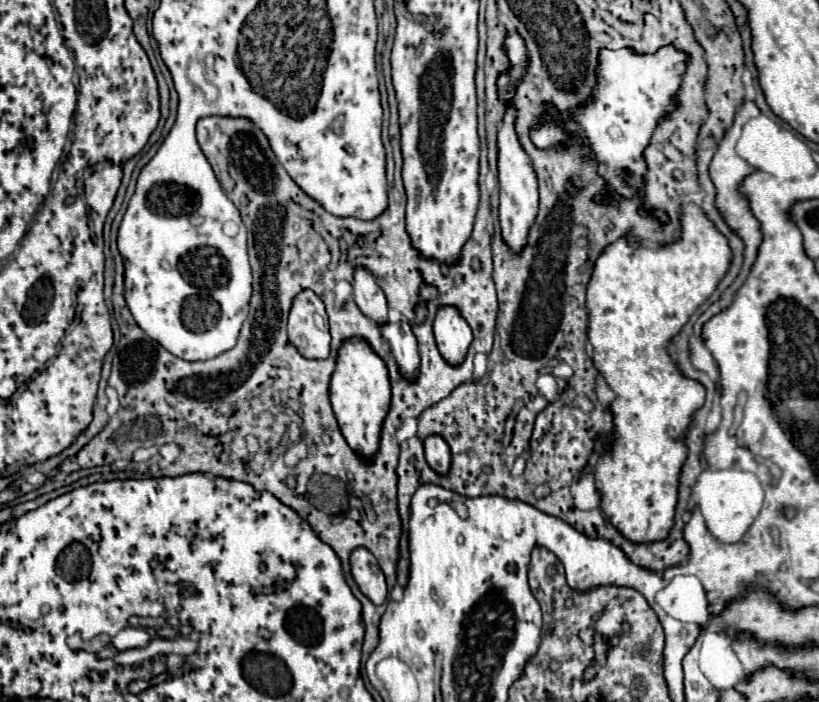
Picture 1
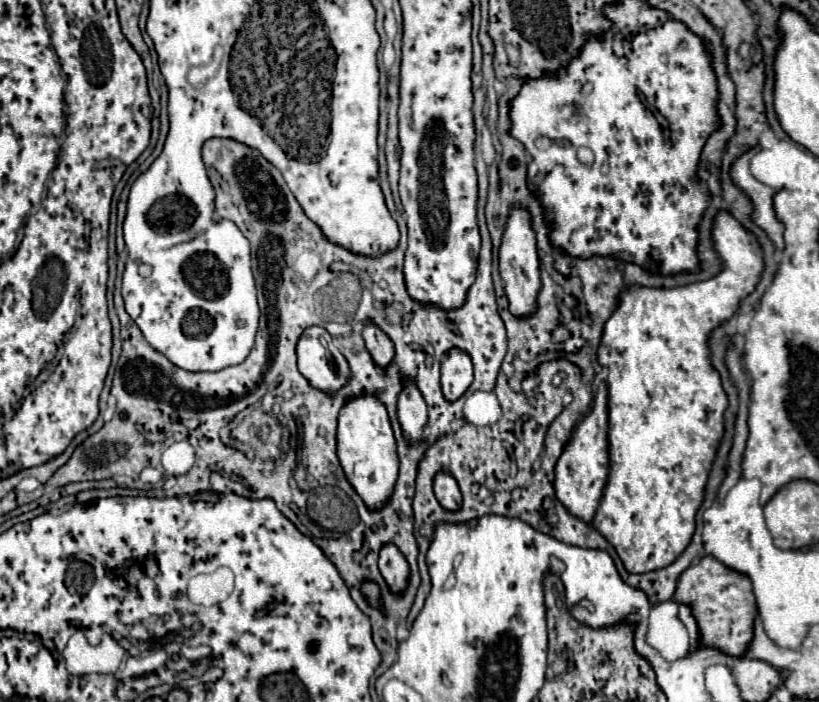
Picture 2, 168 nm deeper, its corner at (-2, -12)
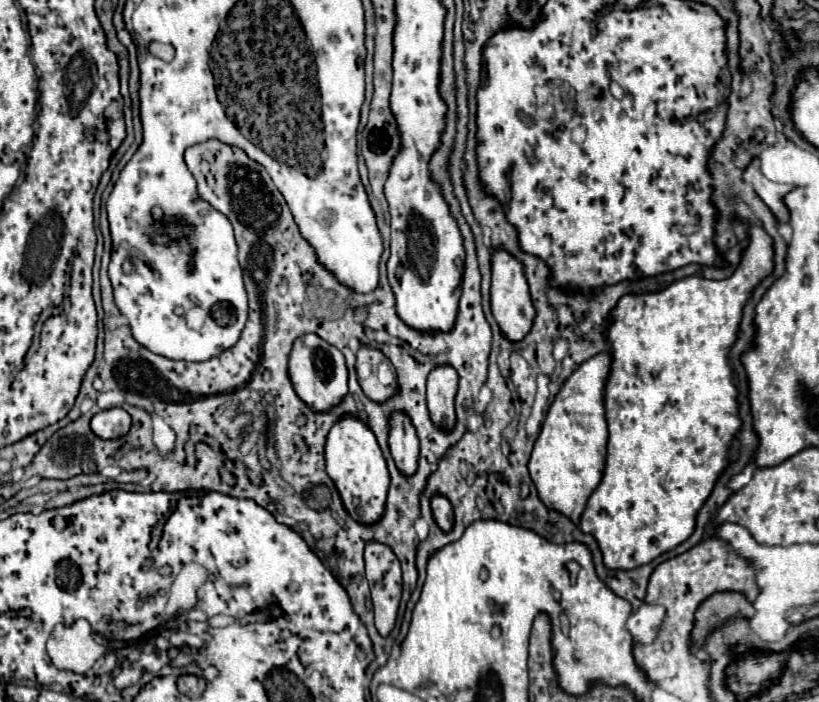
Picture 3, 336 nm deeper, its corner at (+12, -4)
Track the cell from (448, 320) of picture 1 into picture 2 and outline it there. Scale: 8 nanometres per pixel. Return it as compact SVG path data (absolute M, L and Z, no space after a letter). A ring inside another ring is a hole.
M451 348L441 364L441 388L447 400L457 400L473 382L473 364L467 352Z

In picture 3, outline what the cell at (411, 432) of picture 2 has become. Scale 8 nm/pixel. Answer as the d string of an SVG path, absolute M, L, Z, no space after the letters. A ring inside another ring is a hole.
M395 412L391 418L389 448L401 474L413 476L419 460L419 440L415 436L415 428L411 420L401 412Z

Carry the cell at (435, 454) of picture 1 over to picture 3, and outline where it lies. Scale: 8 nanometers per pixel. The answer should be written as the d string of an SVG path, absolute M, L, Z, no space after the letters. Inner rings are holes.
M437 494L431 500L431 508L433 508L433 518L439 524L439 528L443 532L449 532L453 528L453 508L451 508L449 500L445 496Z

